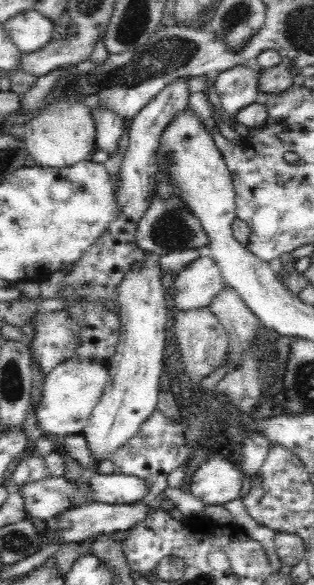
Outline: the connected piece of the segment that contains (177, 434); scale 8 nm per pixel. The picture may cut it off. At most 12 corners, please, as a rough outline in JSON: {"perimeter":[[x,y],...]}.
{"perimeter":[[154,410],[112,457],[151,500],[185,463],[184,424]]}

